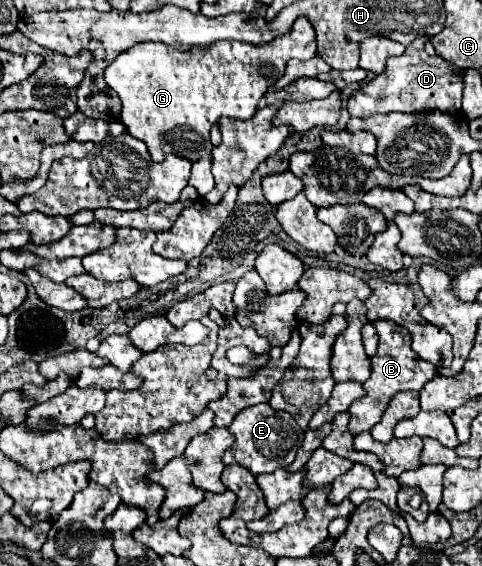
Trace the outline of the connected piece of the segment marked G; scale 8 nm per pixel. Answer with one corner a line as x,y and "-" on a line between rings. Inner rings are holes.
297,18
293,28
277,36
275,40
251,46
251,44
239,44
235,40
219,40
211,44
207,50
191,48
187,52
175,50
163,42
143,42
135,44
127,52
119,54
107,68
105,68
105,82
111,90
117,92
117,96
123,102
121,110
121,122
127,126
127,132
141,142
147,144
147,150
151,154
153,162
163,160
167,154
177,154
193,164
193,172
189,178
189,184
199,190
199,196
205,196
213,188
213,176
211,176
211,140
209,132
211,126
217,124
217,120
223,116
239,120
251,120
255,112
259,110
259,102
265,96
267,88
277,82
277,78
283,76
283,68
287,60
299,58
309,60
315,56
315,32
307,18

